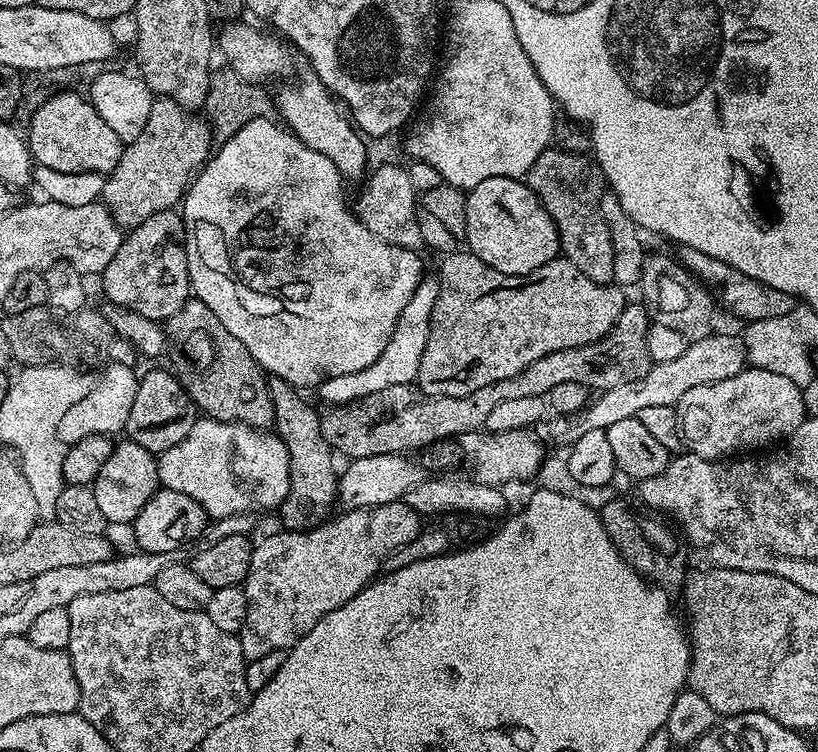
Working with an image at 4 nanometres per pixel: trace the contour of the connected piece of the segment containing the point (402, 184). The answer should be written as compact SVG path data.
M384 164L381 168L373 167L370 175L363 181L364 189L360 192L360 201L354 204L354 212L360 223L378 238L390 242L394 246L411 248L421 247L420 227L416 221L418 211L418 194L414 186L410 186L410 174L407 167L399 168L396 164Z

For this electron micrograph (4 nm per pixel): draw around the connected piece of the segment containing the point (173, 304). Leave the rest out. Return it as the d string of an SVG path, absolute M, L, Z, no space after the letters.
M167 208L158 214L150 214L146 222L131 229L125 235L118 254L110 258L110 266L102 273L104 296L109 305L117 308L128 308L131 312L142 314L157 322L167 322L171 316L178 314L182 306L190 299L188 283L188 251L184 245L184 217L179 211Z

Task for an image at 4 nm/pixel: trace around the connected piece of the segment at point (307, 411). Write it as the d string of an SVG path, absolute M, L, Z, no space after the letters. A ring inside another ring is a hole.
M275 378L268 381L268 393L274 406L275 435L283 440L286 450L290 454L290 490L288 496L278 509L278 515L282 520L281 527L289 532L306 532L310 528L316 528L319 524L325 523L333 515L332 503L335 505L338 500L339 475L338 467L334 464L335 455L325 435L321 430L321 413L304 400L299 391L287 384L285 380Z

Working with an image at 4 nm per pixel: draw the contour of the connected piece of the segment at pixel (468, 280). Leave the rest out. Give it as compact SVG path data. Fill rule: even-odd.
M467 250L449 252L441 260L444 261L440 264L440 289L432 311L430 338L415 379L428 396L474 394L474 390L482 390L482 386L514 378L538 358L554 354L554 350L570 350L598 342L616 326L626 303L625 289L615 283L590 282L578 266L563 258L546 262L546 266L538 266L538 270L525 276L502 274Z

